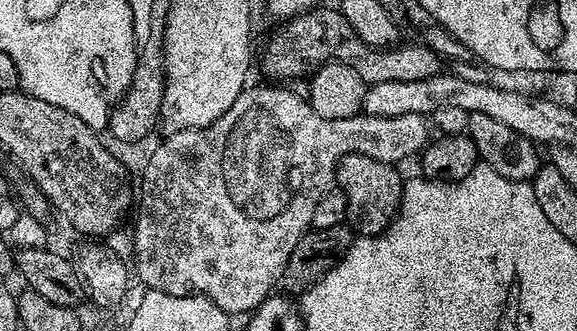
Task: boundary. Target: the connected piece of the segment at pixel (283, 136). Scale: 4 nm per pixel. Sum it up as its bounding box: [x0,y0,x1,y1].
[133,87,429,315]

